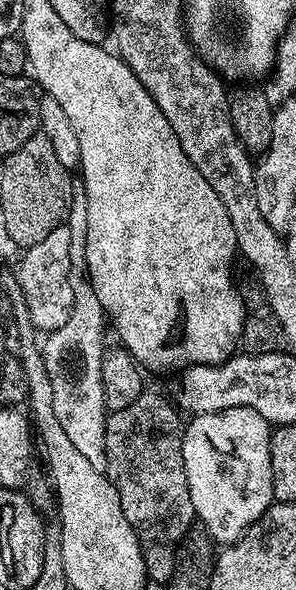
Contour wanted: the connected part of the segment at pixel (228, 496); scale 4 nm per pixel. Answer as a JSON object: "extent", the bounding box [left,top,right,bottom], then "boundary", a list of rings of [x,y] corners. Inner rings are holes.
{"extent":[182,408,273,544],"boundary":[[[226,408],[222,412],[197,414],[184,426],[182,464],[186,468],[186,484],[194,504],[199,525],[216,544],[236,542],[273,504],[270,472],[270,440],[273,427],[254,408]]]}

